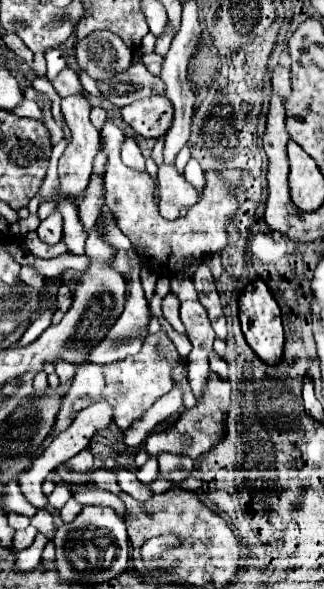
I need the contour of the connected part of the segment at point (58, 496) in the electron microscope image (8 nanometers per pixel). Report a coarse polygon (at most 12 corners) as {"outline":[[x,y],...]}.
{"outline":[[60,484],[50,494],[48,502],[56,510],[72,498],[72,490]]}

